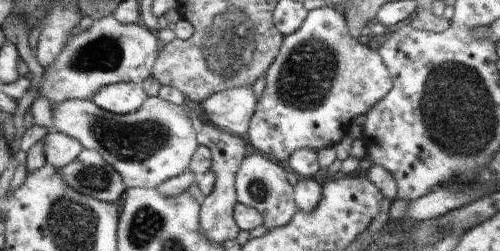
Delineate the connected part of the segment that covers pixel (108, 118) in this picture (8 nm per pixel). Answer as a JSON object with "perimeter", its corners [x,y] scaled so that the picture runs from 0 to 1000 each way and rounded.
{"perimeter":[[[318,382],[294,390],[278,442],[254,458],[226,454],[206,438],[190,422],[178,394],[138,394],[110,410],[106,510],[110,510],[110,526],[130,530],[162,566],[168,594],[198,602],[206,637],[212,637],[214,653],[226,661],[230,685],[244,701],[244,721],[254,753],[258,745],[312,753],[332,717],[366,697],[374,685],[374,669],[380,669],[378,637],[388,629],[390,602],[396,598],[390,510],[382,494],[382,478],[374,470],[374,446],[366,438],[366,422],[342,414]]]}

